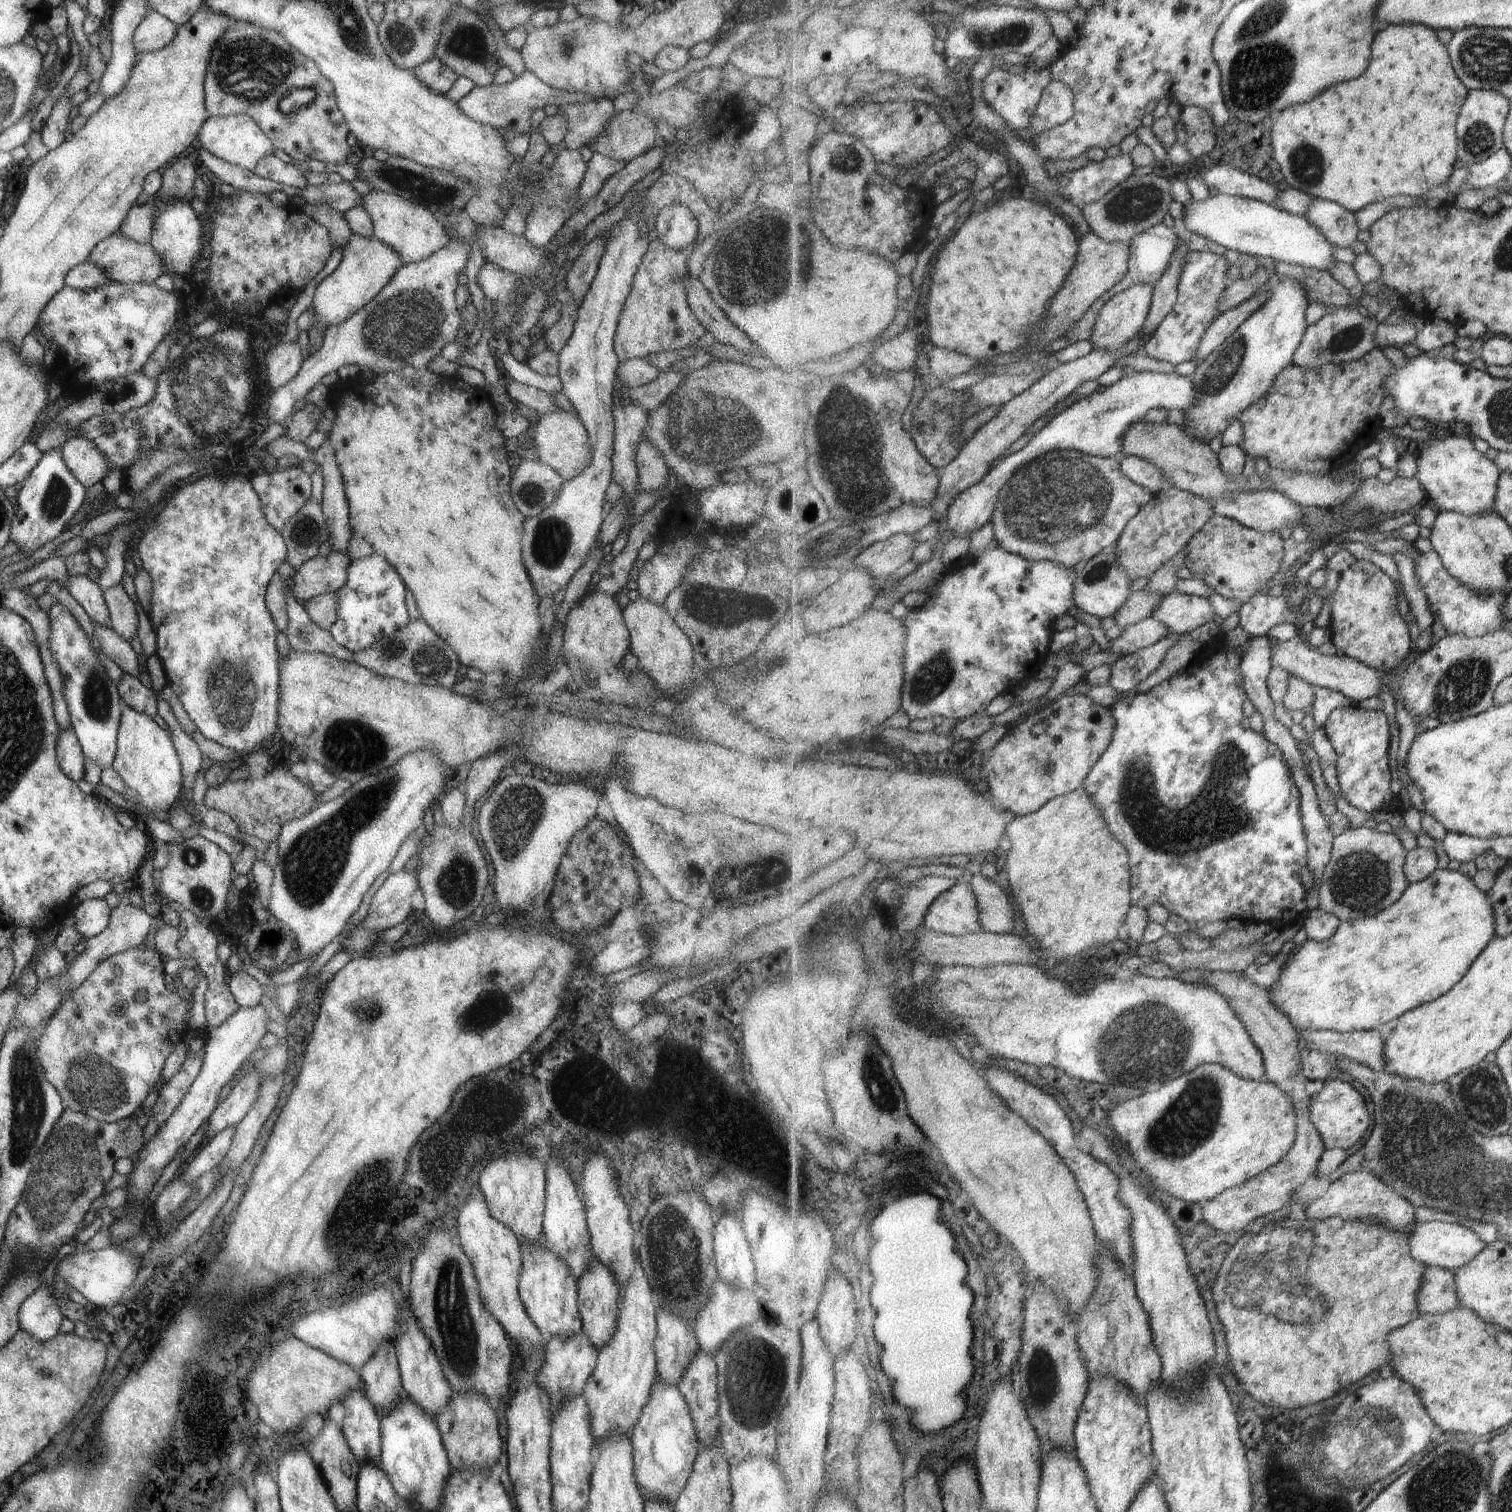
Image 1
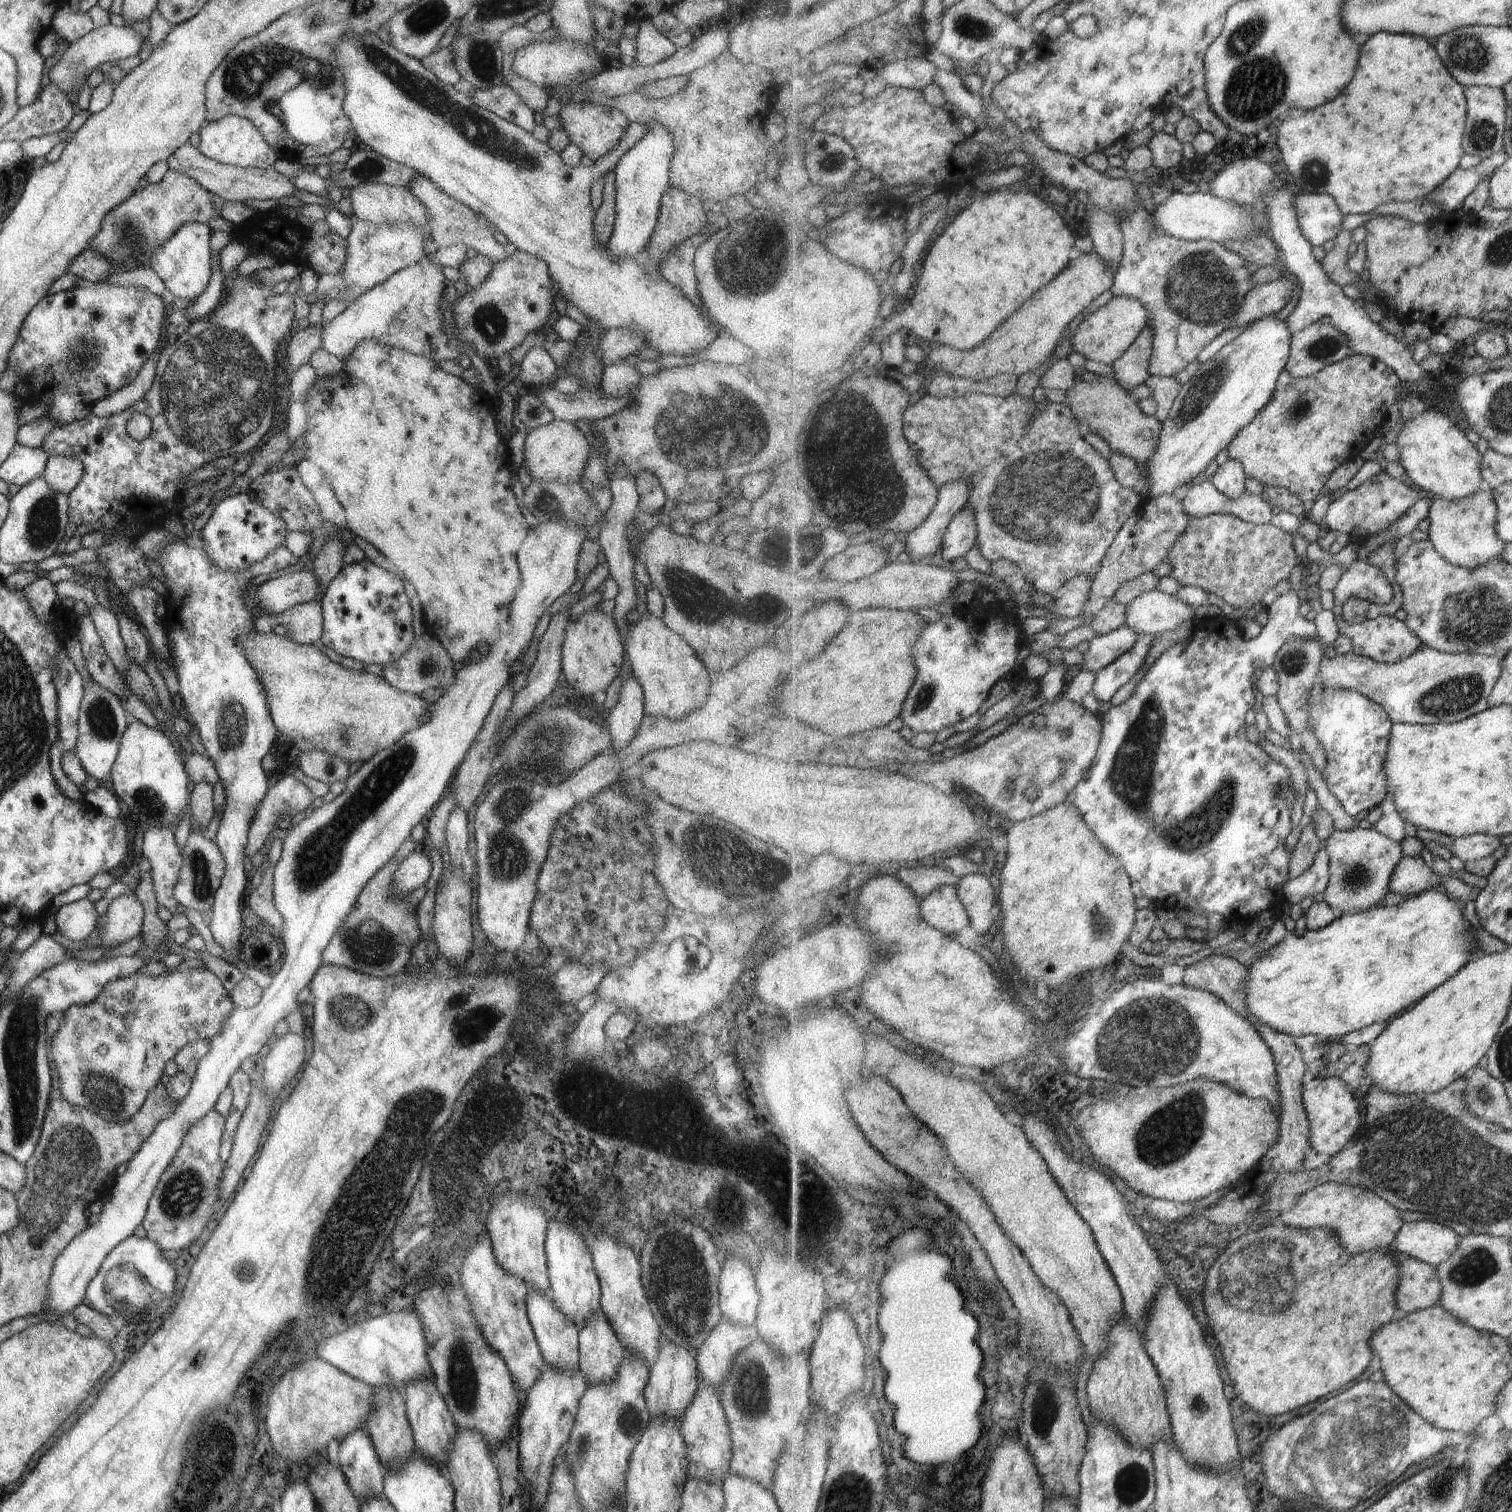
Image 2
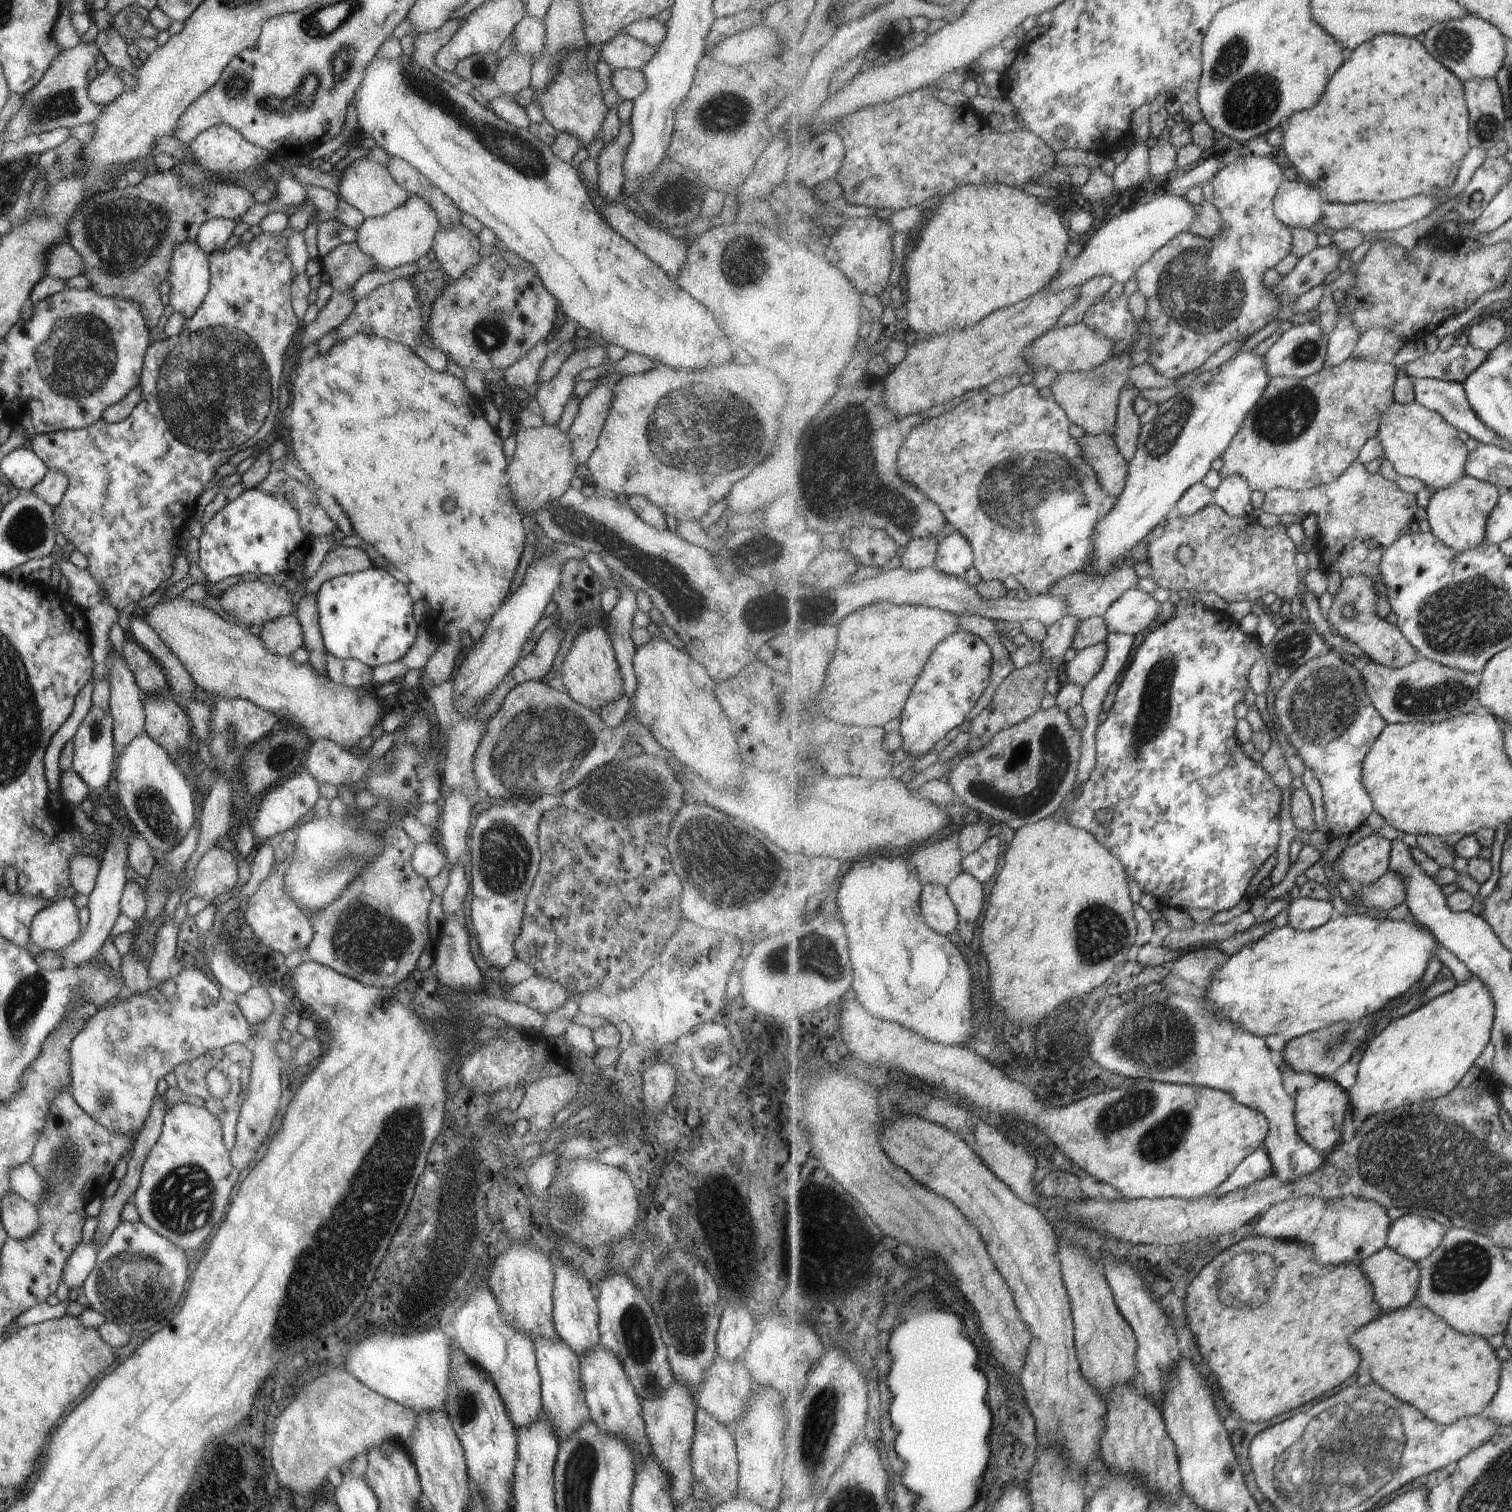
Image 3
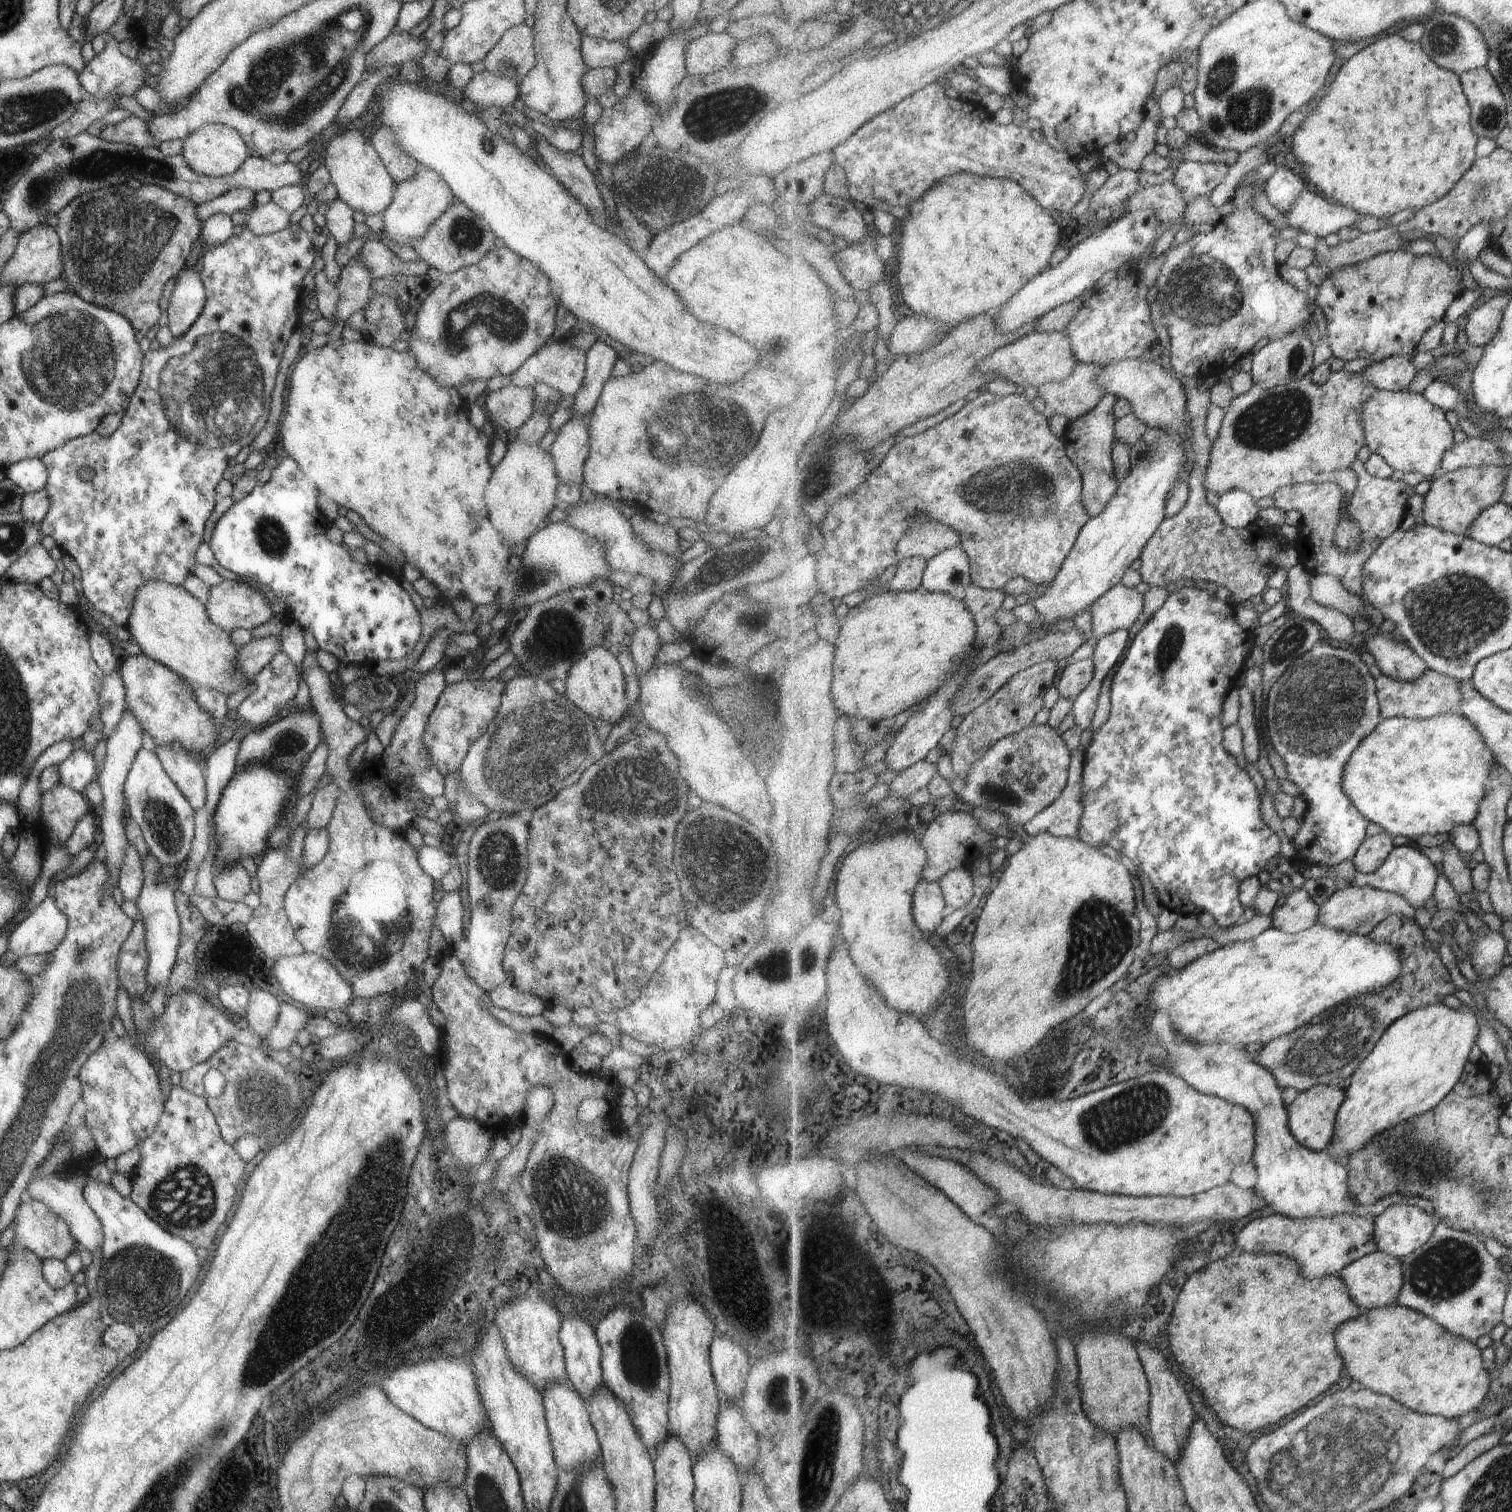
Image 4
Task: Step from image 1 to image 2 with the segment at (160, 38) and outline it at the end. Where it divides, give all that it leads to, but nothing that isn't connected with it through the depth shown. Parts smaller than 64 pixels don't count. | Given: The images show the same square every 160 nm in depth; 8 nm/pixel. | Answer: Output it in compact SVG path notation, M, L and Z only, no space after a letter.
M110 23L89 30L79 39L71 41L61 58L50 69L48 79L53 82L61 92L68 94L77 84L77 80L87 77L92 70L105 62L117 62L130 56L137 56L141 49L143 36L127 26L117 27Z

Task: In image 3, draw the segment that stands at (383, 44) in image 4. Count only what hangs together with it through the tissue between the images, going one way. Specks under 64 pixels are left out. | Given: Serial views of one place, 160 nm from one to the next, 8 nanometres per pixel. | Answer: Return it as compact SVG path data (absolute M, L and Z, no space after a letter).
M463 18L448 19L434 31L424 32L413 37L413 47L409 60L418 64L420 67L430 70L435 76L451 84L457 84L457 76L447 76L447 71L442 71L433 62L436 50L453 36L453 33L464 21Z

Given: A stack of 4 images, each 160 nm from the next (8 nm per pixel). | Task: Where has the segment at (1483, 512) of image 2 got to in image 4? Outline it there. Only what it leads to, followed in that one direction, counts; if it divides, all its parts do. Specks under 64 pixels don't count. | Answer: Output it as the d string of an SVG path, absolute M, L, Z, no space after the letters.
M1493 464L1475 468L1463 467L1435 477L1430 491L1424 496L1422 518L1425 524L1450 533L1465 535L1483 511L1501 502L1506 490L1507 477L1507 468Z

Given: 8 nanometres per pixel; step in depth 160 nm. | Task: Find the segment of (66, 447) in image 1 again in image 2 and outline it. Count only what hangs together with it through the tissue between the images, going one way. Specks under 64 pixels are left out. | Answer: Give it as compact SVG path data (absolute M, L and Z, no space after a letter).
M51 455L45 463L42 476L53 490L68 494L83 476L83 464L81 460L75 460L75 456Z

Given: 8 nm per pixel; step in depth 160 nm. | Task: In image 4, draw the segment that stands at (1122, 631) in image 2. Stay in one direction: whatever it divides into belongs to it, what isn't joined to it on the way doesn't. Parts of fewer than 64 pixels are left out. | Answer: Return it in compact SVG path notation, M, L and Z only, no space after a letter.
M1094 659L1076 661L1063 669L1056 686L1063 699L1076 699L1094 679L1096 666Z

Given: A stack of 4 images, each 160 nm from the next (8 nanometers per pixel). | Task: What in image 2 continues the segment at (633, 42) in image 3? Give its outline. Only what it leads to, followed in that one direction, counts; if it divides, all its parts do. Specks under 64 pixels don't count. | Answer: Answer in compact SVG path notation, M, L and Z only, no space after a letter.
M651 18L636 21L639 25L638 36L635 36L635 62L638 66L652 66L669 58L677 50L655 26Z

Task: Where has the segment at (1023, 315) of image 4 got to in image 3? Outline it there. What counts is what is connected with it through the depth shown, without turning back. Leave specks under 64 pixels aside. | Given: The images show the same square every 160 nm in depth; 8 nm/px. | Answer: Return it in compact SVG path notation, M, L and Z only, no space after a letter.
M1163 195L1150 203L1137 204L1132 209L1121 212L1098 227L1086 242L1086 249L1079 256L1068 260L1047 286L1054 293L1062 293L1100 276L1111 277L1119 284L1125 284L1172 238L1188 232L1189 227L1198 219L1194 206L1185 197Z

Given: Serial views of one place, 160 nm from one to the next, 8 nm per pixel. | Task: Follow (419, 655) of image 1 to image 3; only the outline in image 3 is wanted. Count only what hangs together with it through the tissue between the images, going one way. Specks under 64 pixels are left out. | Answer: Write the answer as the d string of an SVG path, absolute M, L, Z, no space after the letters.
M445 681L438 685L432 685L428 690L428 700L432 703L435 716L437 717L437 728L444 742L444 758L441 781L453 791L460 791L473 805L483 800L485 792L480 790L476 784L473 772L472 756L478 745L480 736L486 727L485 721L474 721L467 717L458 715L452 705L452 683Z

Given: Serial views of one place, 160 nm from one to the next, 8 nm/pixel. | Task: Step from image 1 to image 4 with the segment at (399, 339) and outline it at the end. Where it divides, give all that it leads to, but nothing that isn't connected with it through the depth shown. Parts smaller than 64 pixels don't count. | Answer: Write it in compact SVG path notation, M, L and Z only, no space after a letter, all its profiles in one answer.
M373 294L363 308L344 320L341 338L348 341L365 341L389 347L404 330L402 312L395 299Z

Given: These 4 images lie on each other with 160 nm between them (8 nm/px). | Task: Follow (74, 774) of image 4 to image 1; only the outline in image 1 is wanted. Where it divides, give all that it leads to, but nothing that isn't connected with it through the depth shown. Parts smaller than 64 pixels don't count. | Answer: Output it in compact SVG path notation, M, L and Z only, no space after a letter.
M52 604L45 617L49 620L47 646L51 658L59 667L71 729L84 758L102 770L112 764L116 755L116 734L122 707L116 686L97 660L92 644L85 636L85 630L77 624L75 616L65 606Z

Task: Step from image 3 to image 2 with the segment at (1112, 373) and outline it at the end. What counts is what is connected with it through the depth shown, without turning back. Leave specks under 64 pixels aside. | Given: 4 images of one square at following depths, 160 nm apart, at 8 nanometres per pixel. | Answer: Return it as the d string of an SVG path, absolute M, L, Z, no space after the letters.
M1083 374L1078 384L1066 392L1067 406L1081 425L1100 435L1113 448L1114 452L1129 456L1137 462L1151 464L1159 450L1159 438L1163 434L1163 424L1148 416L1119 385L1113 376L1088 376Z

